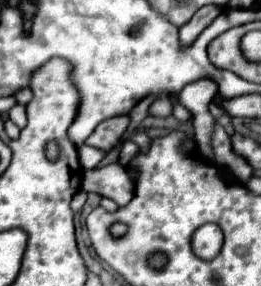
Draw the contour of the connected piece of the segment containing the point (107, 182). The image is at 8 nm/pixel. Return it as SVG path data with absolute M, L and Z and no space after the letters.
M119 162L84 172L81 189L111 198L120 207L127 206L135 194L135 184Z

